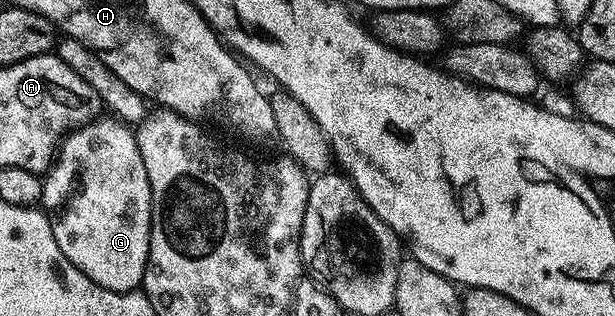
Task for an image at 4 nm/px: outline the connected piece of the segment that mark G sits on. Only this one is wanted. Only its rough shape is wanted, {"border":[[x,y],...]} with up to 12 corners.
{"border":[[68,132],[41,204],[61,254],[134,292],[151,237],[136,133]]}

